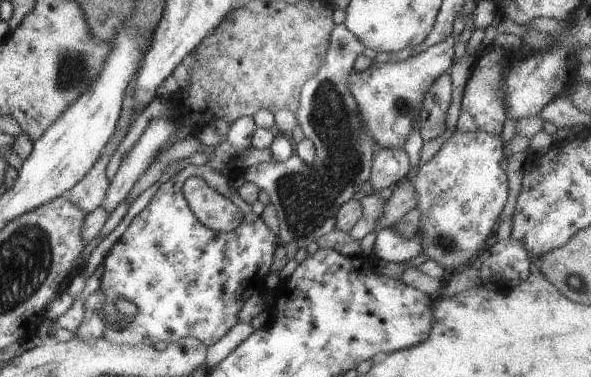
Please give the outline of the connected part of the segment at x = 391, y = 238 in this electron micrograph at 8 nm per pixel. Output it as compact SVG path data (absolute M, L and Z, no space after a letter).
M387 227L379 231L373 245L373 253L379 260L386 262L405 263L421 253L420 231L415 237L405 239L395 231L395 227Z

